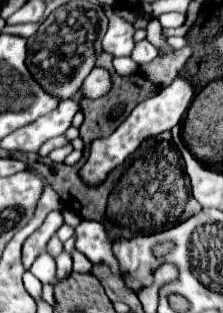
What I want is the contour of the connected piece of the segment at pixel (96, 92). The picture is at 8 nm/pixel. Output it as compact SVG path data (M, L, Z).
M93 68L93 72L85 78L85 82L81 86L81 98L83 100L103 98L109 90L111 90L111 76L109 76L109 72L101 70L101 68Z

